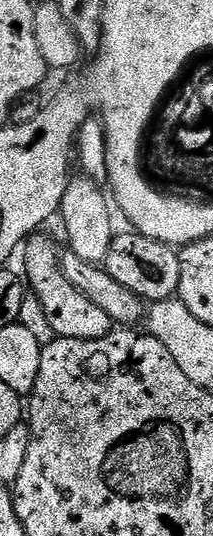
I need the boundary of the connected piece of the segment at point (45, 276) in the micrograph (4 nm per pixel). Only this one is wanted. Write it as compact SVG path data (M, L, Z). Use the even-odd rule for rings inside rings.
M44 233L31 235L24 243L26 251L26 271L24 279L29 290L38 298L42 306L42 315L48 326L54 330L53 334L59 339L99 339L107 335L112 329L112 322L108 314L98 309L96 305L78 292L65 279L60 262L60 248Z

